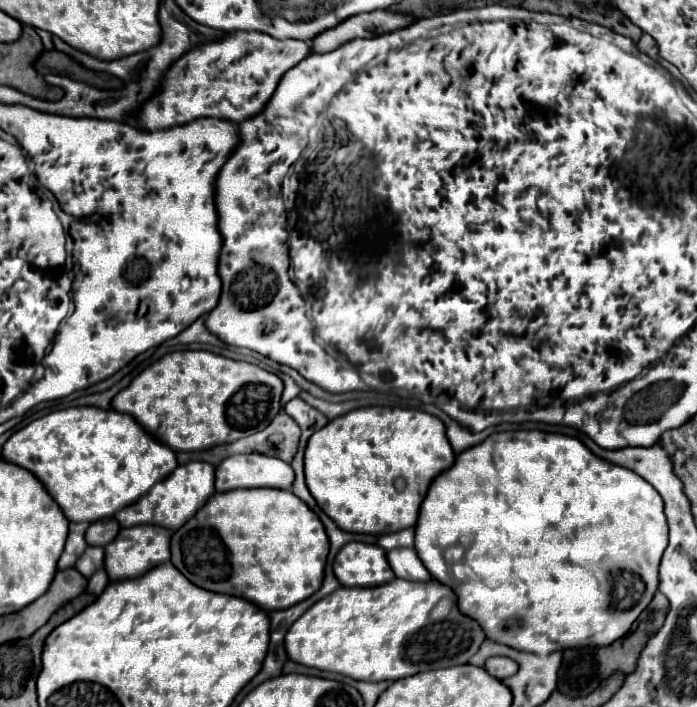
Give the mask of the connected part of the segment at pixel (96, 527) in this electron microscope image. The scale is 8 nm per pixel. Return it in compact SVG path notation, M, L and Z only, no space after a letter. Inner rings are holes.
M106 518L106 520L98 520L92 522L86 530L86 542L90 546L106 546L110 544L110 540L114 540L114 536L120 532L120 526L114 518Z

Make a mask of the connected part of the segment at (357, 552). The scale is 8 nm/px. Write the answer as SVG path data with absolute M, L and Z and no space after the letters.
M360 542L346 544L334 560L334 576L342 586L378 586L394 580L386 552L380 546Z

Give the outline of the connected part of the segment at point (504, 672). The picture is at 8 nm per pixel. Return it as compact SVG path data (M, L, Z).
M494 656L494 658L488 658L486 664L484 664L486 672L490 676L494 676L496 680L504 680L508 676L514 676L518 672L518 664L514 664L514 660L510 658L504 658L504 656Z

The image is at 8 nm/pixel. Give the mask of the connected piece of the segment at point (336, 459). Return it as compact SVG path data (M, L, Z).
M370 406L334 418L310 436L304 476L310 494L338 528L378 536L414 526L430 480L452 462L454 450L436 416Z

